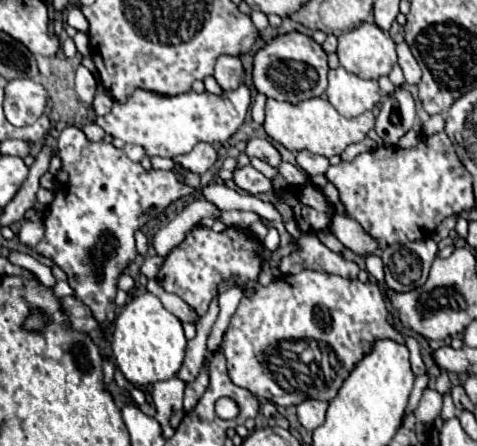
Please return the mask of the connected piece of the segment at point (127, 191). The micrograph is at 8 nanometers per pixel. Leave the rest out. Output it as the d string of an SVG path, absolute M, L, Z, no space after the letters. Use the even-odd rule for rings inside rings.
M76 126L62 130L58 154L62 158L62 168L56 176L58 186L44 216L46 234L38 242L36 252L50 258L66 272L66 282L74 290L74 298L90 308L92 318L106 336L116 318L114 298L118 292L118 276L138 256L134 234L172 202L194 194L196 188L180 182L174 172L146 170L114 144L88 140ZM82 244L108 250L82 250Z

